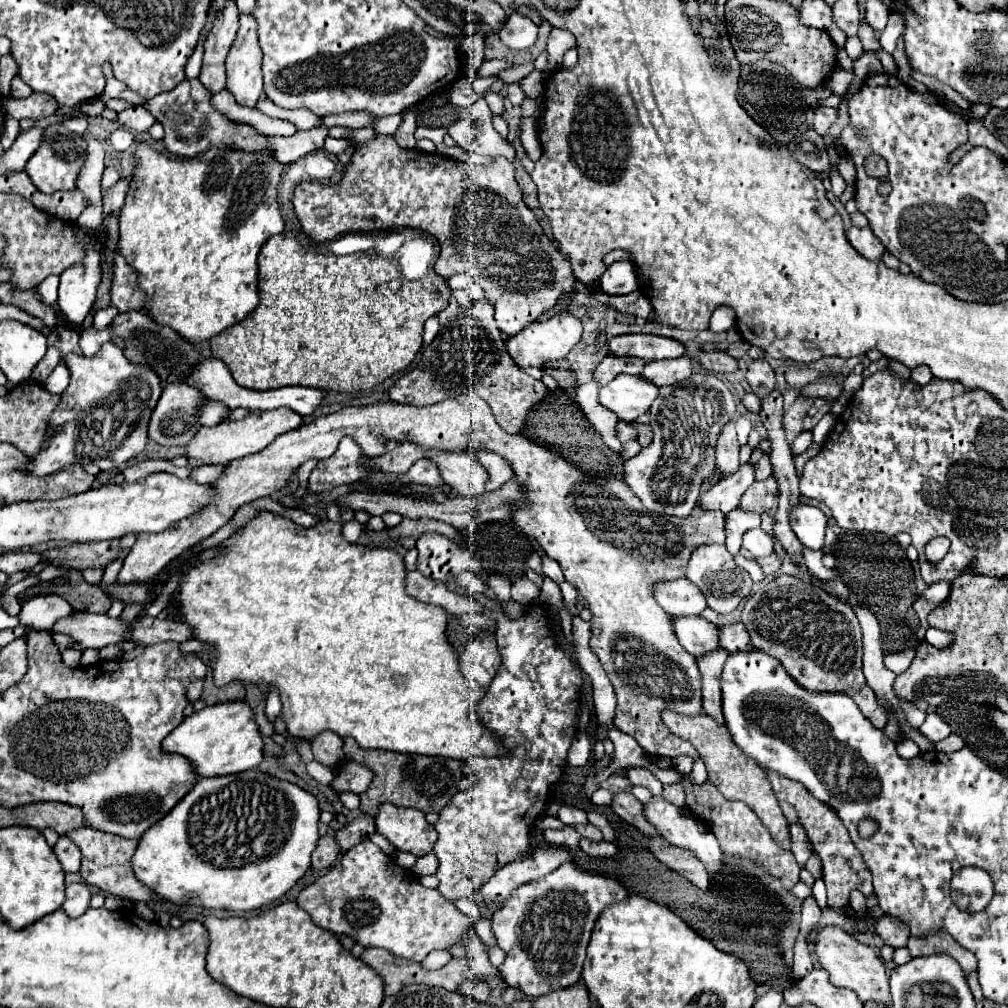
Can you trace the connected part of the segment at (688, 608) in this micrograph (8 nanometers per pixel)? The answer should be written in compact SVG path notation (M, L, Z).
M687 578L657 582L653 586L653 596L667 614L699 616L707 608L703 594L699 594L695 584L687 582Z

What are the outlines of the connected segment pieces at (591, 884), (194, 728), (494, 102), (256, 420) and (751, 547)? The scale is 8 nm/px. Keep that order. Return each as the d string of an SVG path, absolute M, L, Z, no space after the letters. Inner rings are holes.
M565 862L563 866L559 866L559 870L553 870L551 874L531 880L525 886L513 890L509 900L505 900L491 918L491 930L497 940L497 946L505 952L505 962L499 966L501 980L511 988L519 988L529 998L539 998L551 994L553 990L577 984L581 980L585 948L589 944L595 920L599 918L603 908L621 902L623 898L627 898L627 894L627 888L615 878L591 874L589 870L579 868L575 862Z
M225 702L205 706L199 712L187 716L161 744L161 752L179 754L195 766L199 778L227 776L257 768L263 760L263 742L257 730L253 710L247 702Z
M487 94L487 96L485 96L485 100L487 100L487 104L489 104L489 108L491 108L493 116L503 116L505 106L503 106L503 98L501 98L499 94Z
M275 408L275 410L259 410L259 412L249 412L241 420L227 420L219 426L213 428L199 428L197 434L187 442L183 448L183 456L187 458L191 468L197 468L201 464L227 464L231 460L249 456L261 452L267 448L277 436L295 430L303 424L303 416L289 410L289 408Z
M753 528L753 530L745 532L745 536L743 536L743 548L745 548L751 556L755 556L755 558L759 558L759 556L769 556L769 554L775 552L775 548L773 548L773 538L771 538L763 528Z

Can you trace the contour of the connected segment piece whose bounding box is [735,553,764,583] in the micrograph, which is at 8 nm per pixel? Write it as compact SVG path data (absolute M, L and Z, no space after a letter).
M739 553L735 556L735 563L739 567L741 567L744 570L746 570L747 572L749 572L754 583L757 583L757 582L760 582L761 580L763 580L764 575L762 573L761 568L759 567L759 565L756 563L755 560L745 559Z

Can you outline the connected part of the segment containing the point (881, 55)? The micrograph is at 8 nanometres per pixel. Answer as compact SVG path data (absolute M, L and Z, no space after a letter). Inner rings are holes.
M883 50L877 51L877 56L880 59L880 62L883 67L883 71L887 74L895 74L898 71L898 67L894 61L894 58L892 55L886 53Z

